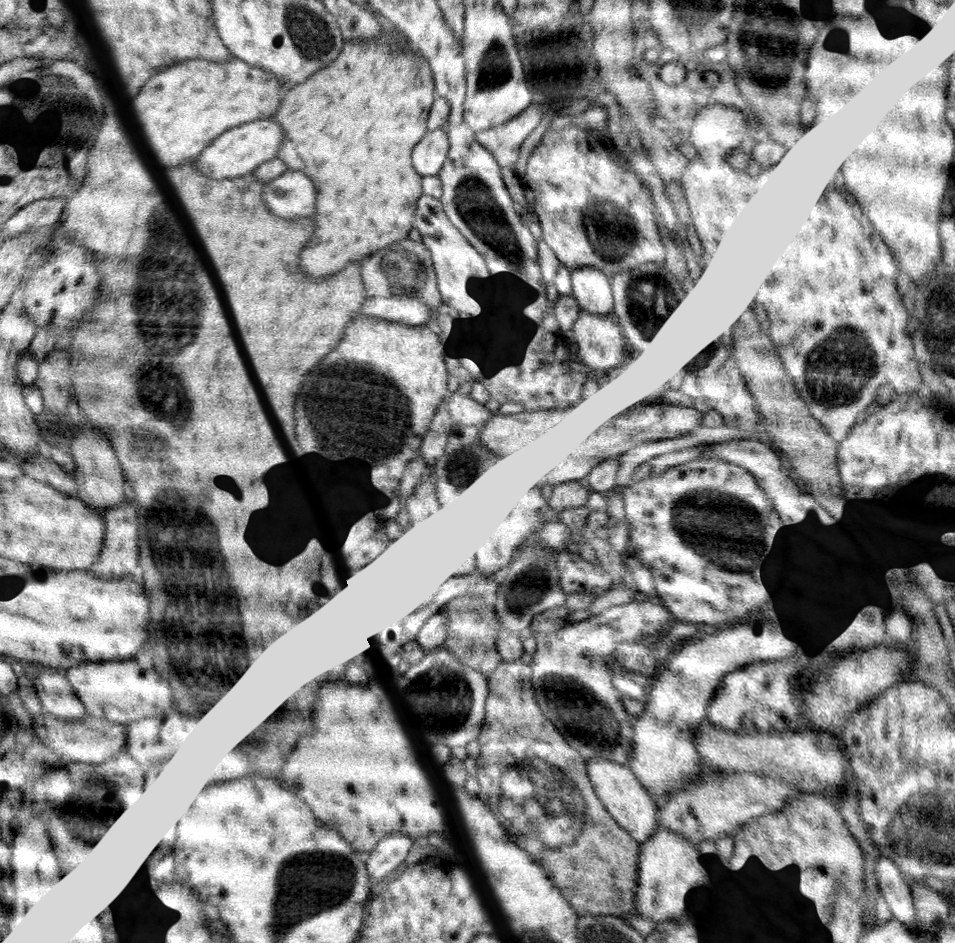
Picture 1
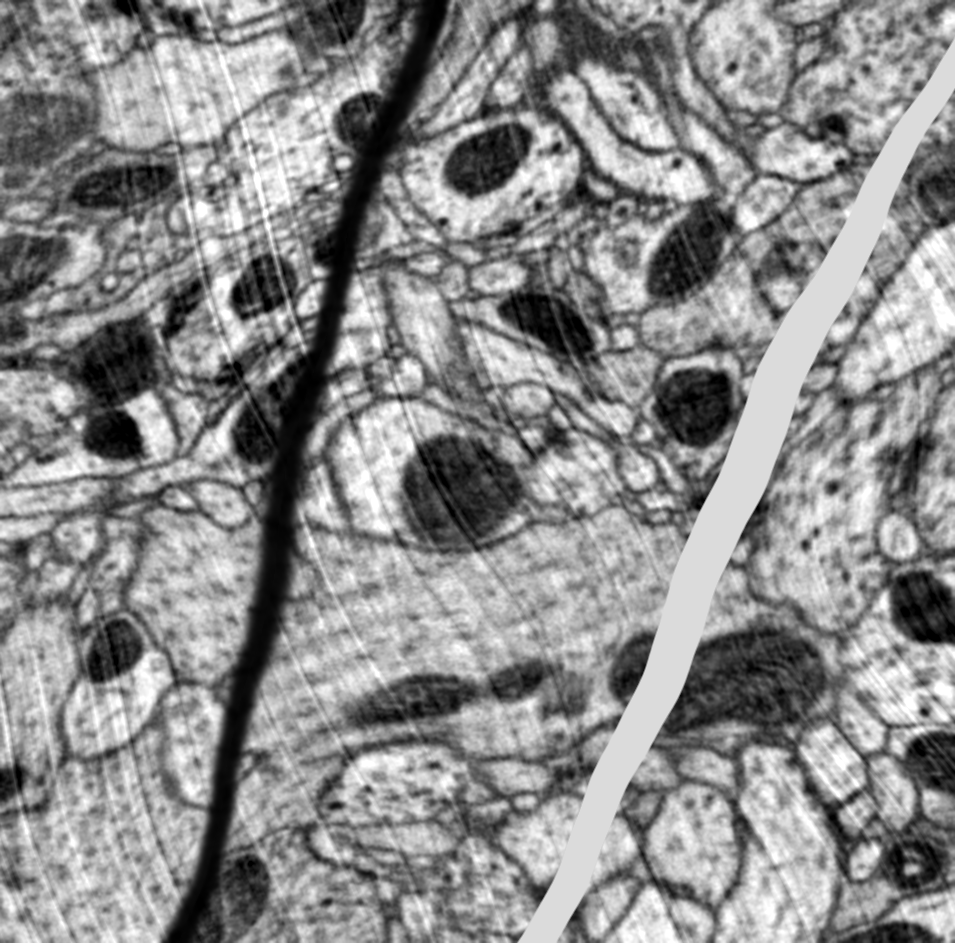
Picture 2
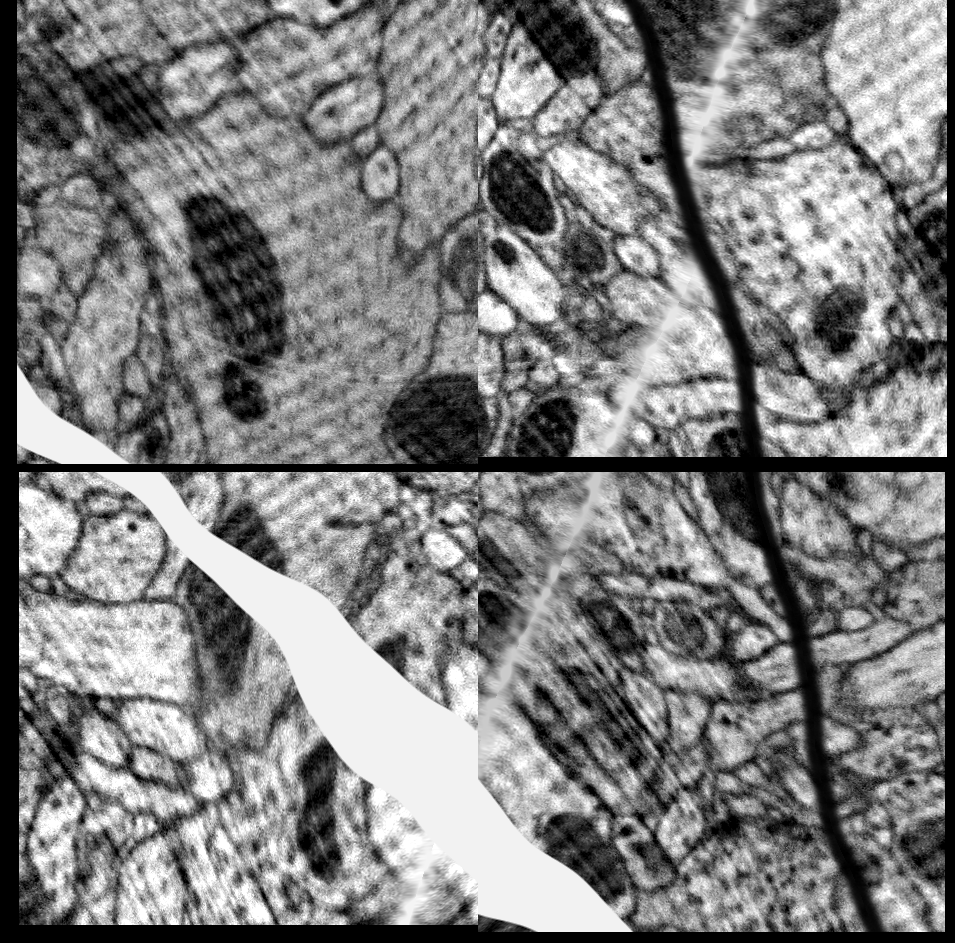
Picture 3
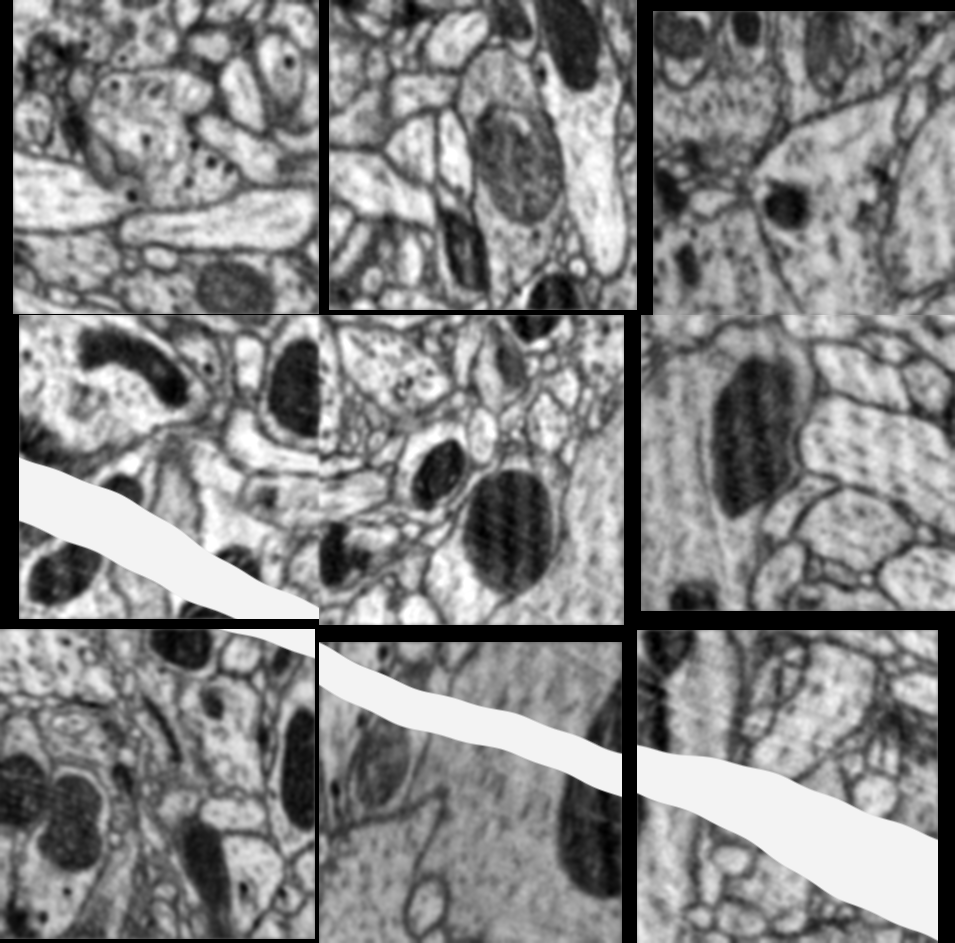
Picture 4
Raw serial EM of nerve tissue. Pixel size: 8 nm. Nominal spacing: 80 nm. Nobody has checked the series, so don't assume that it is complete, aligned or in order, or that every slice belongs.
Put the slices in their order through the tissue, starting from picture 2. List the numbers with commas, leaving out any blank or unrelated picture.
2, 1, 4, 3

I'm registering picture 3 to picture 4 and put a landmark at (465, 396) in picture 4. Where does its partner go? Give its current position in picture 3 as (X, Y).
(541, 529)

